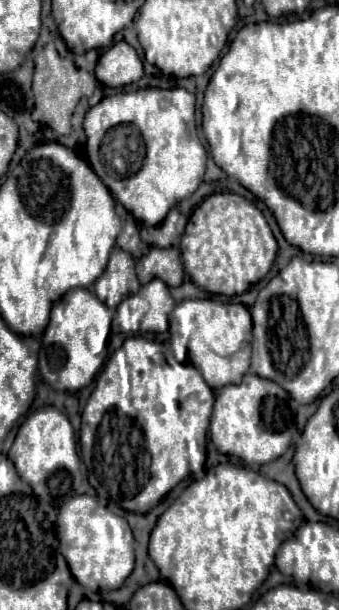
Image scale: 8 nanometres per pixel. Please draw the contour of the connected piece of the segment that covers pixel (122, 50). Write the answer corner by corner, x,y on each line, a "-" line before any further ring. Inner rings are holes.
125,40
113,44
105,56
101,54
95,74
99,82
117,88
131,82
137,82
143,76
143,62
137,56
135,48
129,46

